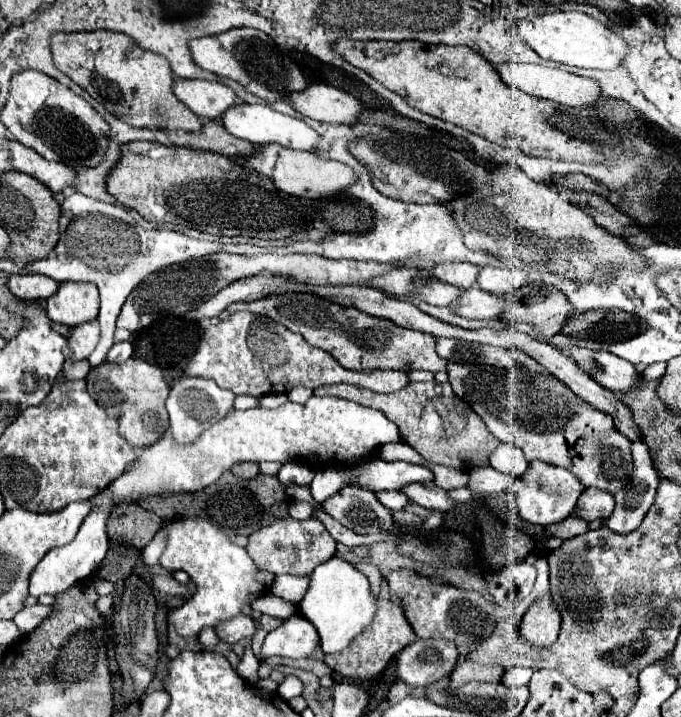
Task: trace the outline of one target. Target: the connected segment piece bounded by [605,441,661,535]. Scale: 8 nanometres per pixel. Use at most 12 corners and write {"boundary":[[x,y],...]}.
{"boundary":[[633,443],[631,483],[615,493],[605,527],[641,525],[661,479],[649,447]]}

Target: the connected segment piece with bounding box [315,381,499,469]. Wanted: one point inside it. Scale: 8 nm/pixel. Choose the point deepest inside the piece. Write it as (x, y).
(444, 429)

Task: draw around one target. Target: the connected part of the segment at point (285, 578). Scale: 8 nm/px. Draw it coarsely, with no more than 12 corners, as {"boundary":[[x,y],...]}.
{"boundary":[[281,575],[271,593],[299,603],[307,591],[309,577]]}

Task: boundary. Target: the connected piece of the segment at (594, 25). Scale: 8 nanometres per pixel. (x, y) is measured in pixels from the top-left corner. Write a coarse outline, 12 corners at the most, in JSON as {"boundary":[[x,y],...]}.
{"boundary":[[575,11],[527,17],[517,33],[541,59],[611,71],[629,45]]}

